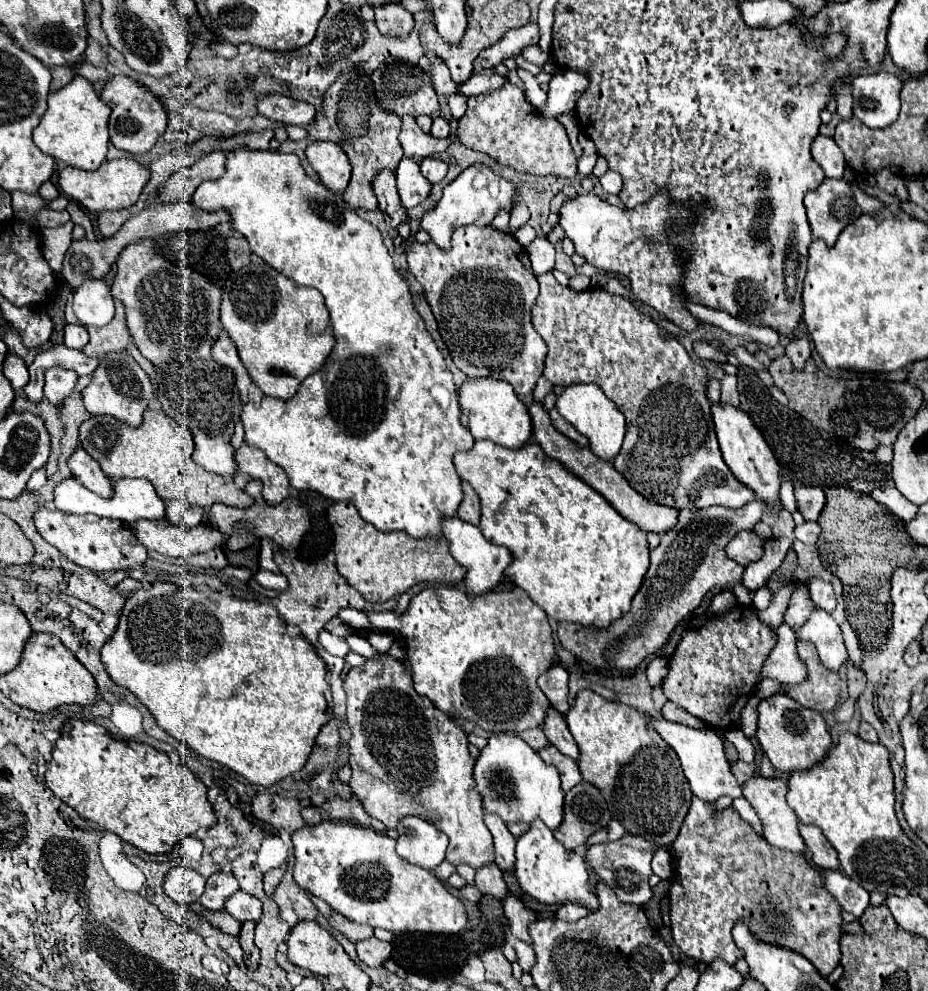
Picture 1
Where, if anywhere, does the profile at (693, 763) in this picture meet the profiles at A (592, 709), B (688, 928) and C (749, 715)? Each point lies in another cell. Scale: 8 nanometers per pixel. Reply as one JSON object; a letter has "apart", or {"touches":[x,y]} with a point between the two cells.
{"A":{"touches":[675,753]},"B":{"touches":[703,800]},"C":"apart"}

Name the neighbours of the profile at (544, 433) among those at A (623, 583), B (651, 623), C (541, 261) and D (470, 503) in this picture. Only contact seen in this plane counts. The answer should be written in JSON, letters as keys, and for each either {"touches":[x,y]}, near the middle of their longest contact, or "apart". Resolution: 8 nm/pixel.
{"A":{"touches":[589,485]},"B":{"touches":[674,525]},"C":"apart","D":"apart"}

